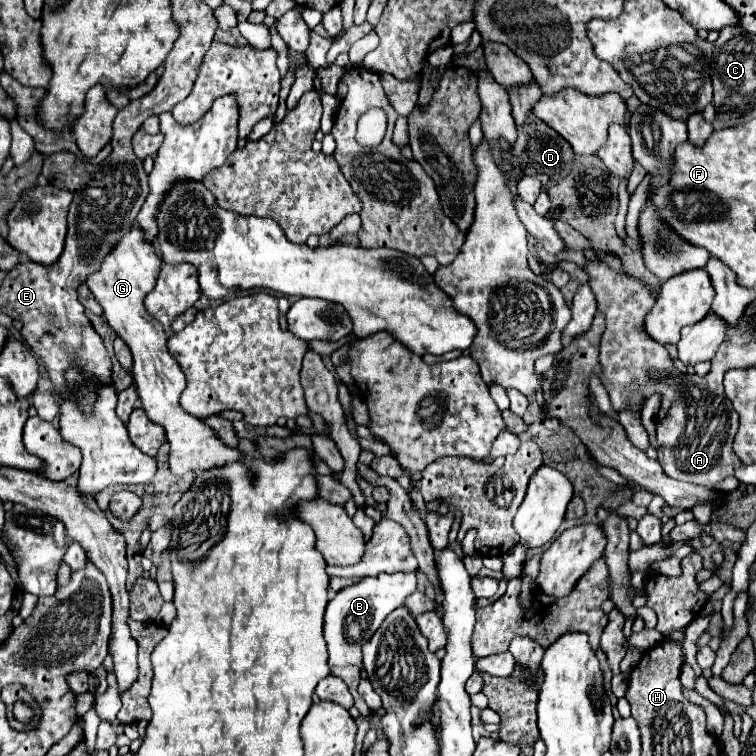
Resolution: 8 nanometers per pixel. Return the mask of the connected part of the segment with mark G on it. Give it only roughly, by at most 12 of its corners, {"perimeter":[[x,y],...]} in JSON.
{"perimeter":[[135,224],[85,284],[131,348],[171,472],[239,460],[179,406],[185,376],[147,314],[161,260]]}

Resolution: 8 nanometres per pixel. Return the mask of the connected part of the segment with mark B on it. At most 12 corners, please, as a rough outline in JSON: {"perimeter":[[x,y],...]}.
{"perimeter":[[381,574],[327,604],[329,668],[363,668],[361,648],[417,590],[415,574]]}

